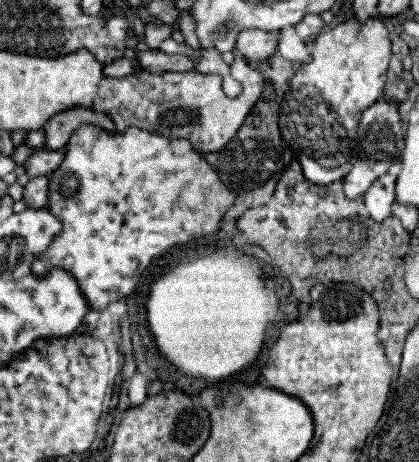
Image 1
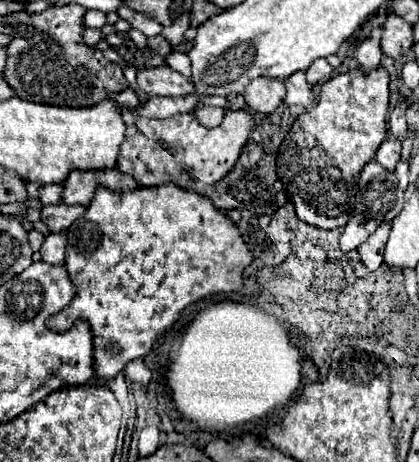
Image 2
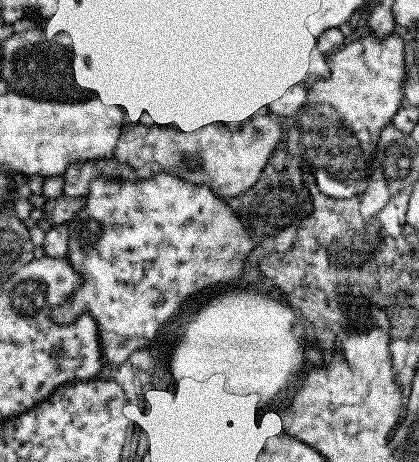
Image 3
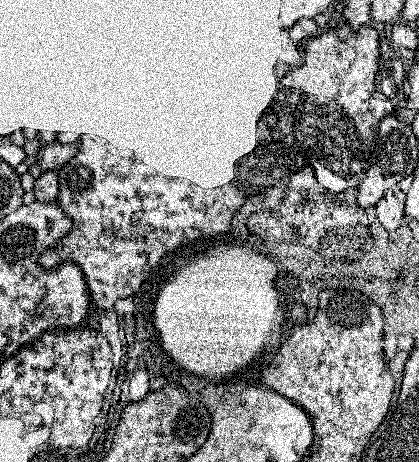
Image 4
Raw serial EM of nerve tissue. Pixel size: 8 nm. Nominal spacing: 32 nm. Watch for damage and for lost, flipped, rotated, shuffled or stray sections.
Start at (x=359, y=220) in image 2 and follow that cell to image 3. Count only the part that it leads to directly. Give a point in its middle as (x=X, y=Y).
(x=397, y=161)

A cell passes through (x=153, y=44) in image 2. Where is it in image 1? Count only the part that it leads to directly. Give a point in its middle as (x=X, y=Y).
(x=168, y=12)

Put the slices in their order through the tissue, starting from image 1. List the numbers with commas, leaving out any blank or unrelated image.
1, 4, 3, 2

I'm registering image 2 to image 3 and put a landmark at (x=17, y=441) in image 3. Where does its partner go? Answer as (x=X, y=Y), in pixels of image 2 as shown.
(x=9, y=444)

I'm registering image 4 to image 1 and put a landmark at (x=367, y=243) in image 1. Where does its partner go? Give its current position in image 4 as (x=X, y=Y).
(x=377, y=251)

